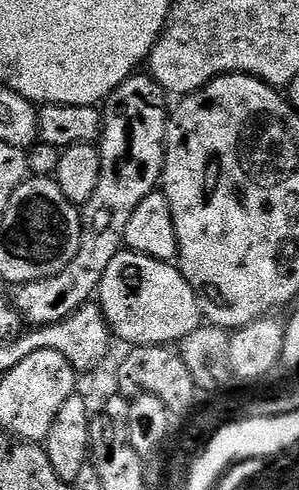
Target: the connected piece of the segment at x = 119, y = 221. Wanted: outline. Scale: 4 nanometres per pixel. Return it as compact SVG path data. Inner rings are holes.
M136 72L131 75L131 77L126 78L126 80L120 84L117 89L112 92L111 95L102 103L101 113L103 115L103 128L101 131L101 137L97 142L97 149L99 151L99 159L101 160L101 170L99 172L99 179L97 180L97 188L93 188L93 196L89 201L84 204L81 208L81 233L77 239L77 245L74 247L75 255L71 258L71 263L67 267L60 269L58 273L54 275L53 280L44 280L34 288L23 290L19 294L19 302L17 301L17 309L19 314L22 315L22 321L24 323L30 324L32 327L37 326L48 326L54 322L60 322L62 318L67 318L68 315L74 312L74 310L79 309L80 306L90 303L92 301L93 295L98 291L99 281L103 279L103 273L105 268L109 268L109 264L113 260L113 256L120 253L121 247L123 246L123 233L125 232L125 224L129 220L129 216L133 216L133 208L137 208L137 204L141 204L141 200L145 196L151 194L156 187L160 185L161 179L163 177L163 151L167 145L167 119L169 117L169 102L167 106L167 101L169 101L169 95L167 91L162 90L156 82L151 79L150 73L147 72Z

